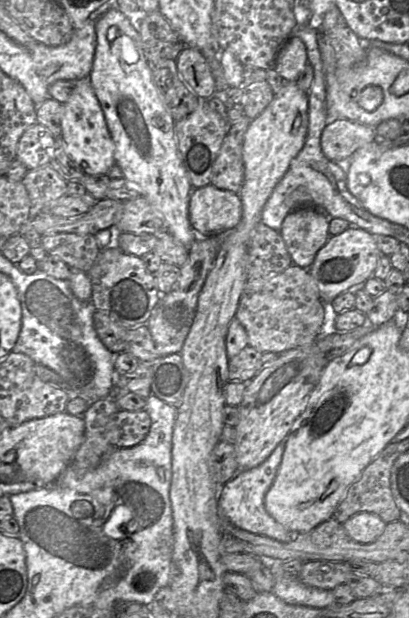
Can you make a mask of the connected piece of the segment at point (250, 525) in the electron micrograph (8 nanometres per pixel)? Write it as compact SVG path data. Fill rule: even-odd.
M286 437L281 441L280 444L274 449L271 455L259 466L254 467L249 470L239 471L229 482L225 485L220 486L219 492L219 508L220 514L234 526L248 531L253 534L262 535L269 537L271 539L280 541L280 542L290 542L293 540L294 535L299 535L297 533L291 533L286 530L280 523L278 523L265 509L264 499L267 491L270 489L271 485L274 482L278 468L282 461L283 453L285 450Z

